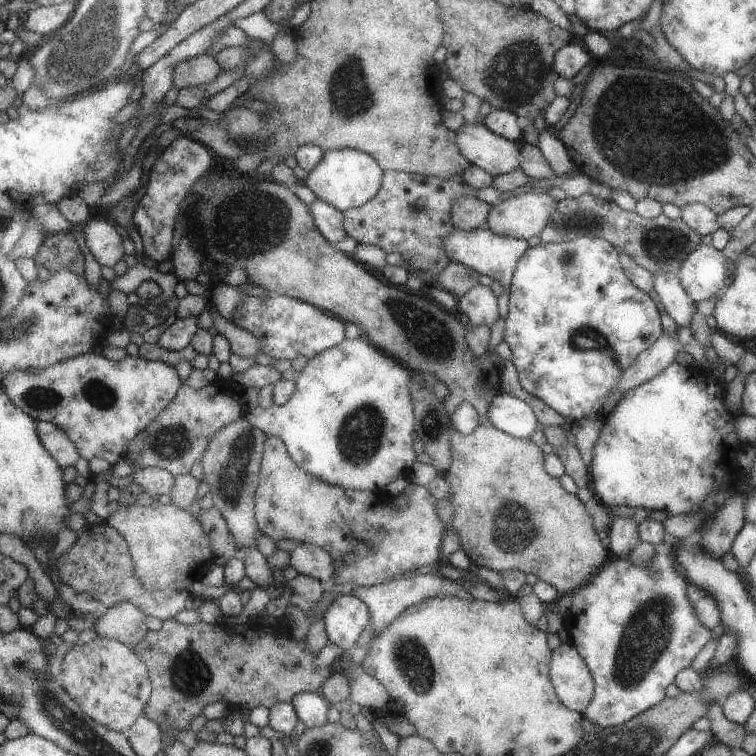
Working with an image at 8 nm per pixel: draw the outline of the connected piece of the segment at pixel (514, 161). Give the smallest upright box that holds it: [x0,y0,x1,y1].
[455,122,519,177]

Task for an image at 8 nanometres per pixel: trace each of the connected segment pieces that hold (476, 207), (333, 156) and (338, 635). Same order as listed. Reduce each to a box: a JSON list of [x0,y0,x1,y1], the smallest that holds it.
[[450,195,493,231],[305,147,383,212],[323,595,370,652]]

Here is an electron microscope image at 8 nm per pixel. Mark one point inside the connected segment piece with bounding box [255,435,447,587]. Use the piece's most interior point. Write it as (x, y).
(290, 503)

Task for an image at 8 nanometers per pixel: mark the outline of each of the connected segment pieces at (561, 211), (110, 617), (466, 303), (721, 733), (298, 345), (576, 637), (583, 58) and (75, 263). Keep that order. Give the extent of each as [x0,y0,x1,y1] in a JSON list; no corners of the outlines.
[[537,192,705,277],[95,601,147,647],[458,284,500,330],[705,701,747,748],[232,294,345,361],[564,535,711,728],[553,39,591,79],[35,231,86,275]]

